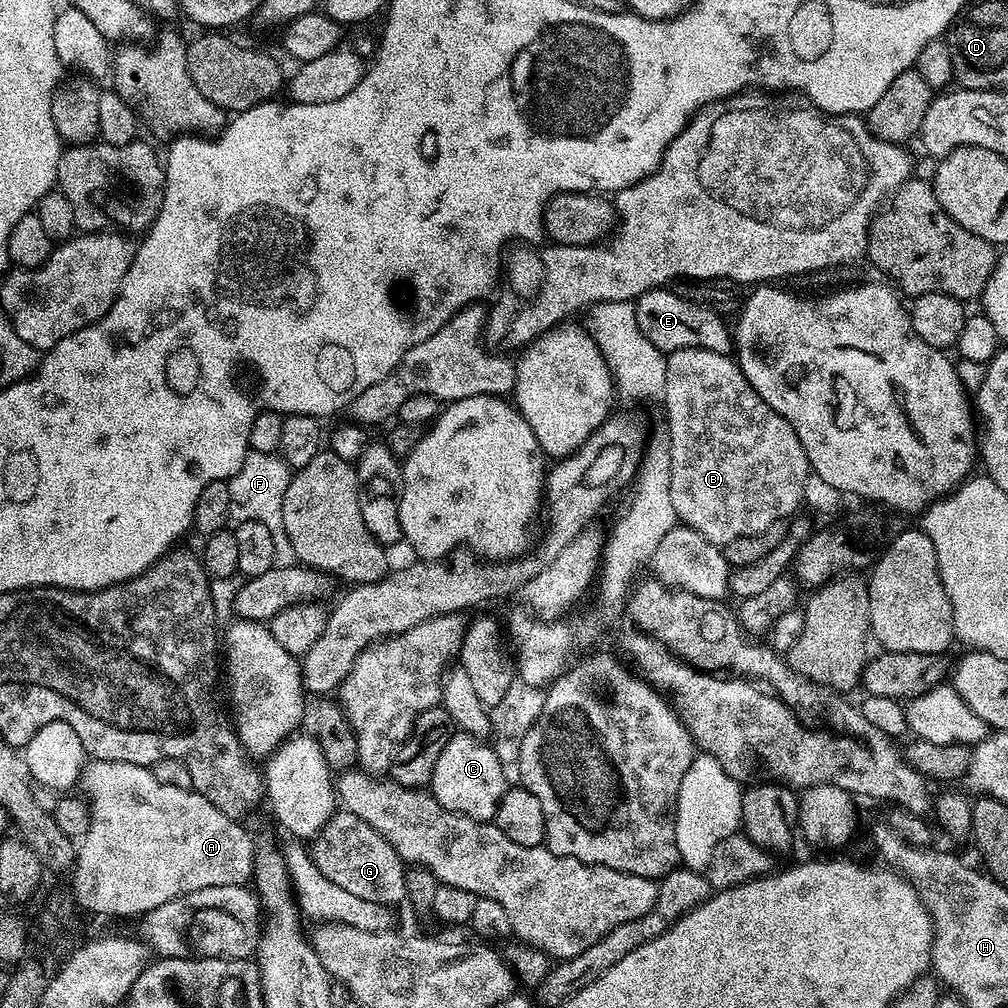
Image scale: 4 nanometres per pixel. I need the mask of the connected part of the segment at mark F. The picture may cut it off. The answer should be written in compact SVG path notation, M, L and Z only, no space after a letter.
M249 451L236 475L228 481L230 490L230 518L235 523L242 521L262 522L270 530L274 541L274 554L283 557L289 539L282 526L281 506L284 504L286 487L291 480L291 471L279 455Z

